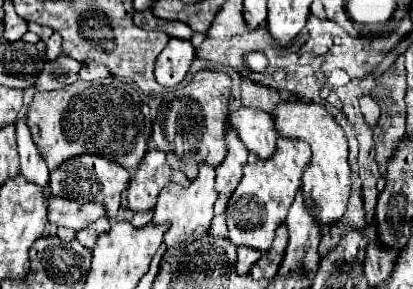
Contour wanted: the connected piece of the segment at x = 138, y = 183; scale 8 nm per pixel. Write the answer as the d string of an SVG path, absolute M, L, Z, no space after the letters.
M149 150L147 156L141 160L141 166L137 168L133 180L129 182L129 208L133 212L153 210L161 188L169 182L189 186L189 180L183 172L175 172L169 168L161 150Z

